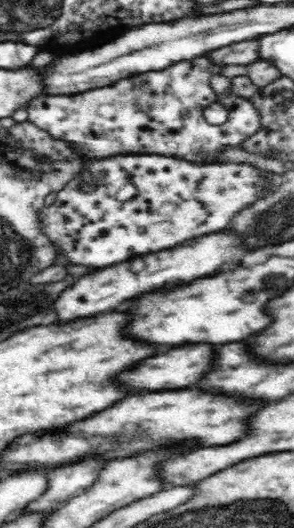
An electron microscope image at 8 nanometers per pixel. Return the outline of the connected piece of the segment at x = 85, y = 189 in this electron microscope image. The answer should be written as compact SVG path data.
M160 154L148 155L115 155L109 158L84 160L81 175L77 175L70 180L59 192L55 202L49 208L42 208L40 218L42 219L42 231L49 237L57 250L65 252L69 262L75 265L92 266L93 268L105 268L111 265L129 261L135 257L141 257L146 254L155 253L169 247L177 246L179 243L185 242L187 239L197 238L206 234L216 233L225 230L231 219L239 212L239 210L251 206L259 198L265 198L267 194L271 194L275 190L274 184L268 176L267 171L260 170L256 166L247 163L213 163L204 165L195 165L195 163L187 162L185 159L178 159Z

